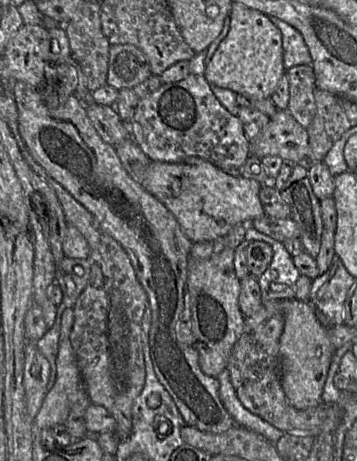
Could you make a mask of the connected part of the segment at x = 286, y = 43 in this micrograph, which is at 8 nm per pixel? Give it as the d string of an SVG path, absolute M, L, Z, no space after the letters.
M271 18L282 35L283 64L285 69L297 65L309 65L312 62L307 45L300 32L288 23Z

